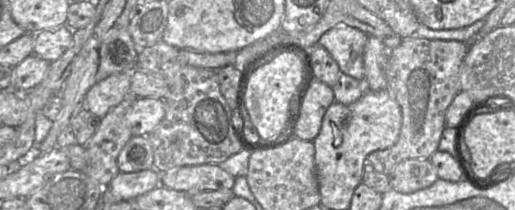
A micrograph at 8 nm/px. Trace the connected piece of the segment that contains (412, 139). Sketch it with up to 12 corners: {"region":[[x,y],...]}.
{"region":[[411,37],[389,50],[396,143],[370,153],[385,175],[429,159],[460,90],[469,45]]}

